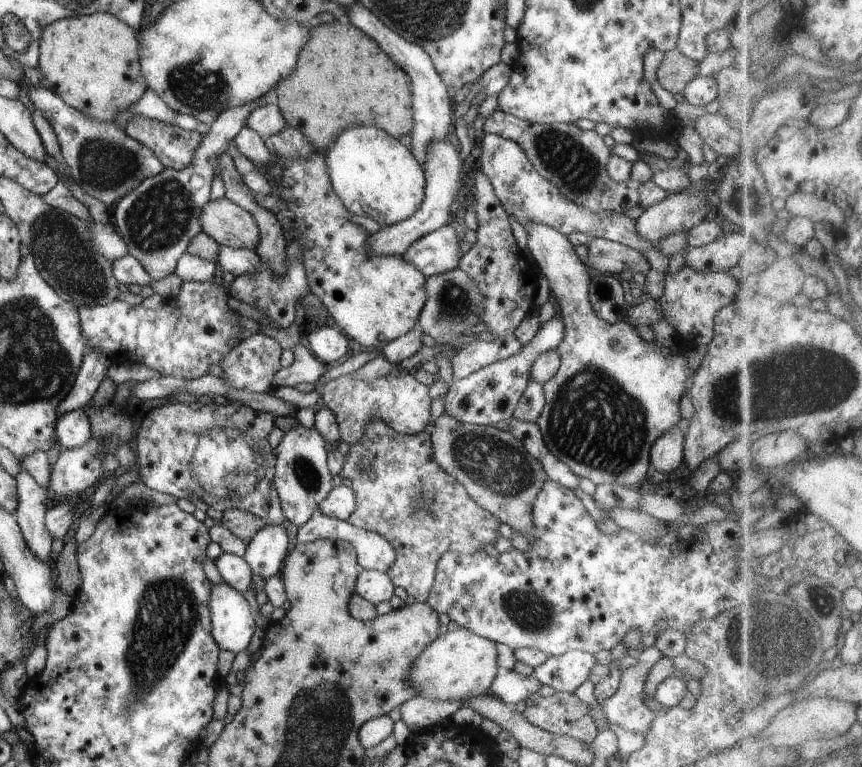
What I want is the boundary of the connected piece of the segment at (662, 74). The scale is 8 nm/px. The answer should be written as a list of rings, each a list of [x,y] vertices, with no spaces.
[[[676,49],[663,53],[662,64],[656,72],[658,82],[672,94],[682,93],[682,90],[686,89],[686,84],[689,84],[692,78],[698,77],[699,63],[686,58]]]

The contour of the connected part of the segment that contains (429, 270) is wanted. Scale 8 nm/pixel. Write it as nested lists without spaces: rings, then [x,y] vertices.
[[[442,226],[418,238],[404,252],[403,258],[416,266],[424,278],[458,269],[460,234],[452,226]]]

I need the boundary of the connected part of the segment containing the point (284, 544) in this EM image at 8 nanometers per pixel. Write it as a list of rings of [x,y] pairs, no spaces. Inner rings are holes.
[[[284,521],[278,526],[266,523],[250,540],[243,558],[254,576],[268,580],[282,571],[290,546],[290,538],[286,532],[287,523]]]

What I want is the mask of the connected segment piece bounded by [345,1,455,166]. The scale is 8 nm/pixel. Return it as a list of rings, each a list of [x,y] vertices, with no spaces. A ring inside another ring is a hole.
[[[356,1],[350,4],[346,9],[346,18],[350,20],[350,24],[354,24],[358,30],[362,30],[366,36],[370,36],[382,50],[384,54],[388,54],[408,76],[410,76],[410,92],[412,92],[412,130],[410,130],[411,152],[424,166],[424,162],[428,160],[426,154],[430,150],[430,146],[434,146],[436,142],[448,142],[447,135],[454,130],[454,103],[448,95],[448,87],[442,81],[430,56],[416,44],[406,42],[404,38],[400,38],[396,32],[392,32],[390,28],[386,28],[370,10],[366,10],[364,6]]]

